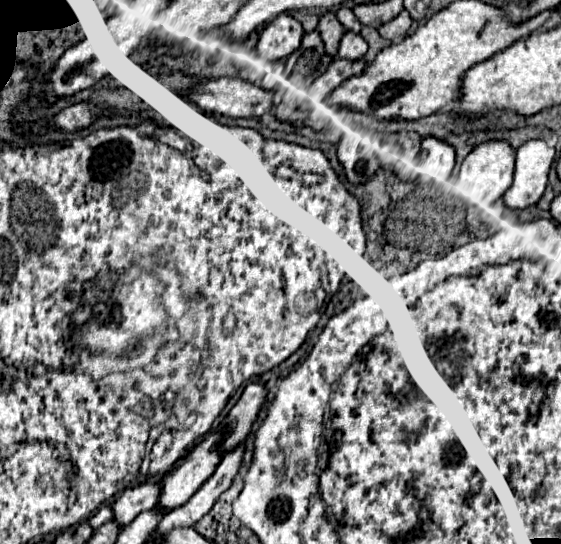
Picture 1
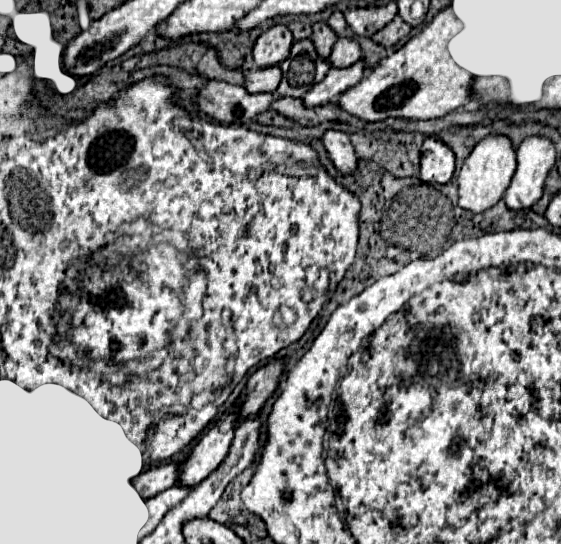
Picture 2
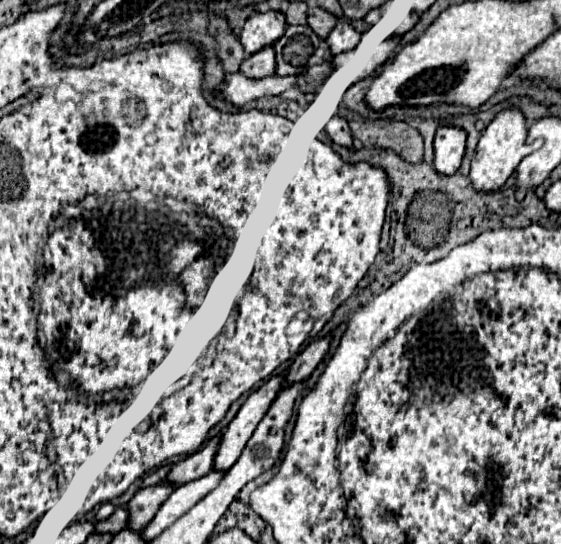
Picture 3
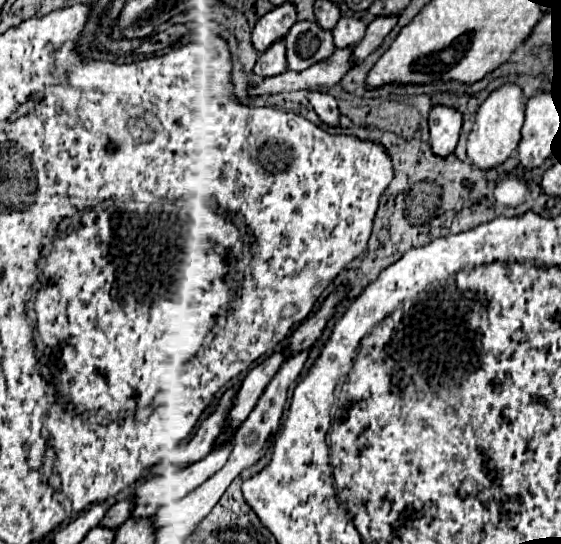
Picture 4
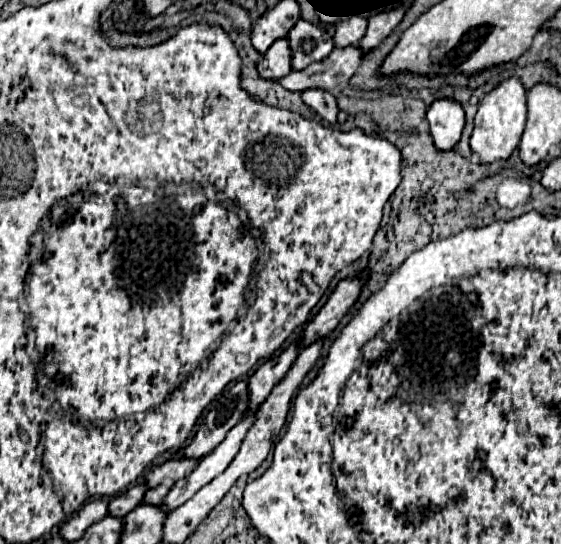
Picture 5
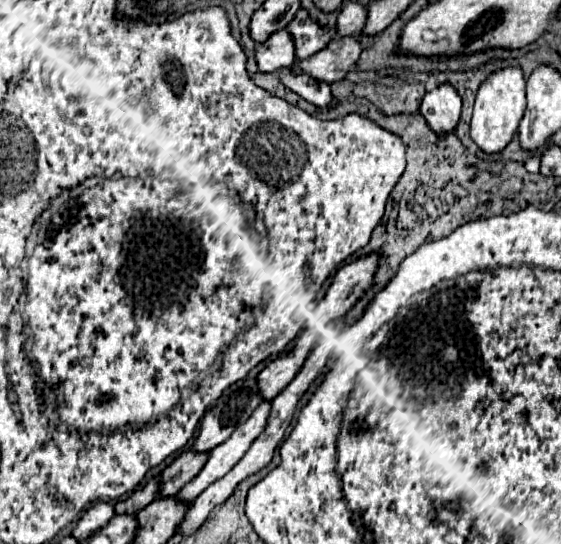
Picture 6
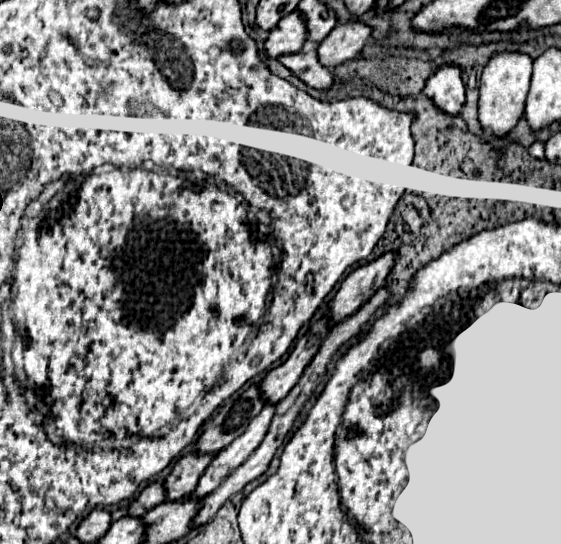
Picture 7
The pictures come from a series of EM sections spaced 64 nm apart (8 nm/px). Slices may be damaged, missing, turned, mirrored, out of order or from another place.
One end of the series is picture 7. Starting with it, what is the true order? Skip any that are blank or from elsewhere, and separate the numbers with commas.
7, 6, 5, 4, 3, 2, 1

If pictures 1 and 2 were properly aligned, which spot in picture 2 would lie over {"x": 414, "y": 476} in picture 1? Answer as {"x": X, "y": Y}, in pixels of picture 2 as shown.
{"x": 417, "y": 467}

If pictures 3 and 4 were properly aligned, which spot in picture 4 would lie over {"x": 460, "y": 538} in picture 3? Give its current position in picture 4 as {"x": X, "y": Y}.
{"x": 453, "y": 528}

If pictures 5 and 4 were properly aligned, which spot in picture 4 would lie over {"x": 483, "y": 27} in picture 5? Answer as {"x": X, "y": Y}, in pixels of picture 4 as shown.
{"x": 483, "y": 22}

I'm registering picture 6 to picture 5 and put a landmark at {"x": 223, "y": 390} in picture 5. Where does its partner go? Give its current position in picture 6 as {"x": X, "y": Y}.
{"x": 226, "y": 393}

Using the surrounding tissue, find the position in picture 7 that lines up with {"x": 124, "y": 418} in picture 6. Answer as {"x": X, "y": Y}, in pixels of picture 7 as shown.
{"x": 119, "y": 428}

